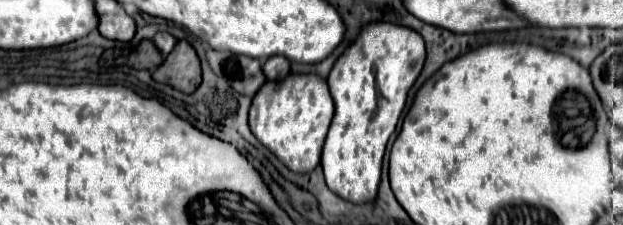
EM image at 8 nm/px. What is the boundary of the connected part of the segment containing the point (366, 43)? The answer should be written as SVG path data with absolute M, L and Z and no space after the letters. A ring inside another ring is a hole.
M385 21L363 25L357 39L333 63L327 83L331 89L331 97L335 101L335 117L331 121L331 129L325 139L321 165L323 165L325 181L329 189L333 189L339 197L345 197L347 201L353 201L353 203L371 201L373 197L377 197L387 139L397 127L399 115L405 107L407 93L413 87L415 79L419 77L423 63L425 63L423 37L409 27L401 27L401 25L393 25Z

